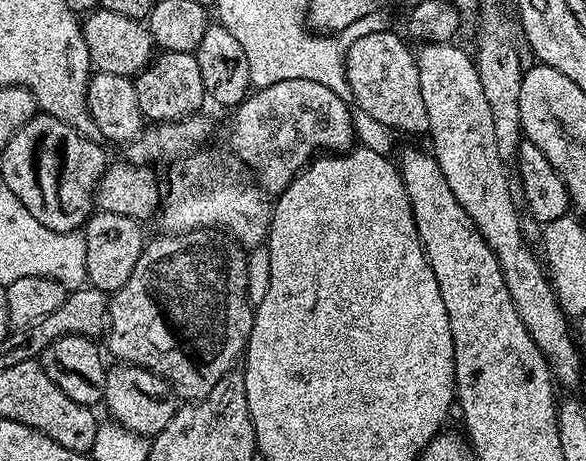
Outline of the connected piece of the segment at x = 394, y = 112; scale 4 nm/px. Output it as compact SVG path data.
M394 30L365 34L365 38L357 38L357 42L349 46L347 81L351 91L351 100L358 111L369 114L369 118L377 118L377 122L381 122L396 133L408 132L411 136L424 135L429 133L429 114L425 111L425 98L421 98L421 78L415 61L416 53L413 48L411 52L410 46L412 45L402 35L400 36Z

